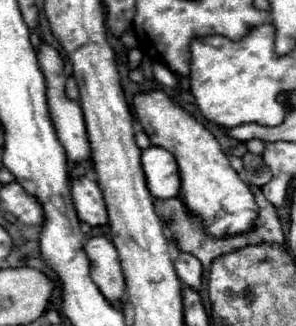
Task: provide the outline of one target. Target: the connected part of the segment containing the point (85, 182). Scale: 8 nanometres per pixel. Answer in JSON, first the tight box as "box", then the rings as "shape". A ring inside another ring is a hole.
{"box":[72,175,106,225],"shape":[[[86,175],[72,179],[72,201],[78,213],[78,219],[88,225],[106,225],[106,205],[98,183]]]}

